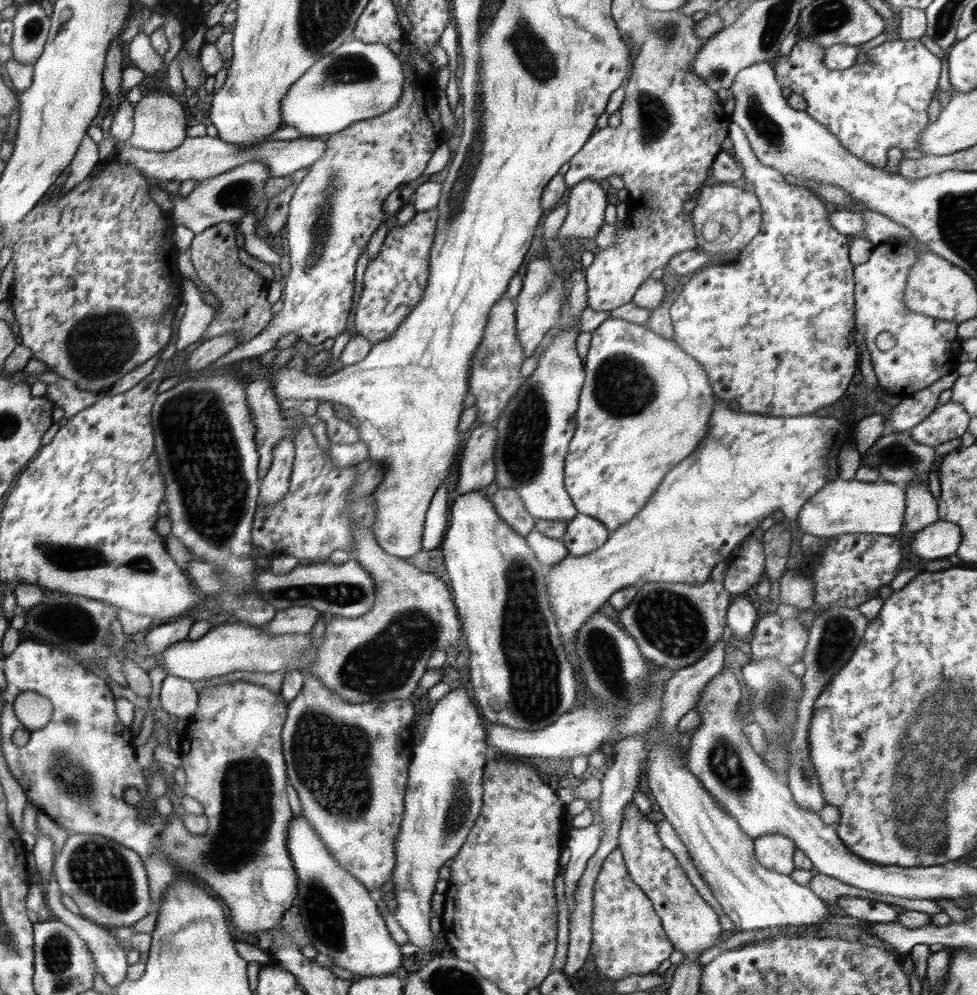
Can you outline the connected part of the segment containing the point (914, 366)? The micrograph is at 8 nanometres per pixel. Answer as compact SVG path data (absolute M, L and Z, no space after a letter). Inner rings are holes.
M884 242L873 248L870 258L864 264L854 266L853 279L854 287L854 318L856 320L856 333L863 335L868 355L873 365L873 370L877 379L877 384L886 393L900 398L910 397L914 392L918 392L931 386L936 380L942 379L956 370L958 357L961 354L961 342L958 339L958 323L938 320L936 318L924 316L910 312L904 306L904 289L906 289L906 277L910 267L916 261L917 252L912 244L896 242ZM880 332L890 332L894 336L895 346L887 351L881 351L876 346L876 337Z

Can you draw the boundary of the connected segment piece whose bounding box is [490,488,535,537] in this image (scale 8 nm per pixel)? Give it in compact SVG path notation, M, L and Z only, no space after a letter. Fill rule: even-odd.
M510 488L498 490L490 502L502 520L506 521L506 524L509 524L510 528L520 536L525 537L535 528L534 518L528 514L517 493Z

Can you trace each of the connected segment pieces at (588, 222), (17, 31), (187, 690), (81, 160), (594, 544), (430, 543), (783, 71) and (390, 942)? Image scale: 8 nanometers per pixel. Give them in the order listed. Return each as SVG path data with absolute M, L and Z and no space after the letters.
M582 180L573 186L568 196L568 213L557 236L594 240L604 226L604 210L608 206L606 192L592 180Z
M26 3L17 7L16 16L11 21L14 60L33 65L42 54L51 26L51 18L44 11L40 3Z
M168 675L162 681L160 689L160 704L170 715L175 714L178 718L190 719L196 716L199 696L197 690L182 682L172 675Z
M86 133L82 137L78 150L70 162L70 175L63 183L60 194L66 194L68 190L72 190L99 166L100 158L97 144Z
M578 513L566 525L566 533L561 539L570 555L582 556L604 545L608 535L610 532L602 522Z
M446 484L438 486L431 504L426 511L422 546L426 550L439 550L444 534L449 526L448 521L448 494Z
M920 39L884 41L867 51L864 64L855 63L846 70L828 70L822 62L826 48L804 40L802 45L794 46L788 56L773 61L776 79L783 87L789 86L792 92L806 99L806 112L834 133L846 150L867 164L876 168L886 167L887 152L890 147L900 150L918 149L918 135L926 130L929 122L928 107L938 87L942 60L922 44Z
M304 816L293 818L290 826L288 826L288 834L287 848L294 862L298 878L299 914L305 928L306 938L314 946L314 950L332 958L334 965L342 968L342 970L348 970L355 978L392 975L402 966L401 945L390 935L384 918L382 918L376 904L370 899L370 891L366 890L348 872L338 867L338 864L326 851L323 842L318 839L312 824Z

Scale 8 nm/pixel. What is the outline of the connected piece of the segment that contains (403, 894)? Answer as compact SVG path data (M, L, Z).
M464 688L452 689L431 705L420 744L414 744L412 749L404 795L404 816L393 842L395 864L389 881L394 885L394 892L390 892L396 904L392 911L394 919L398 920L398 924L408 935L409 942L418 947L434 947L436 934L430 928L430 912L433 912L431 901L436 892L435 886L440 880L439 871L449 858L454 858L461 850L482 810L482 775L486 761L491 756L491 749L486 744L486 728L482 725L479 710Z

